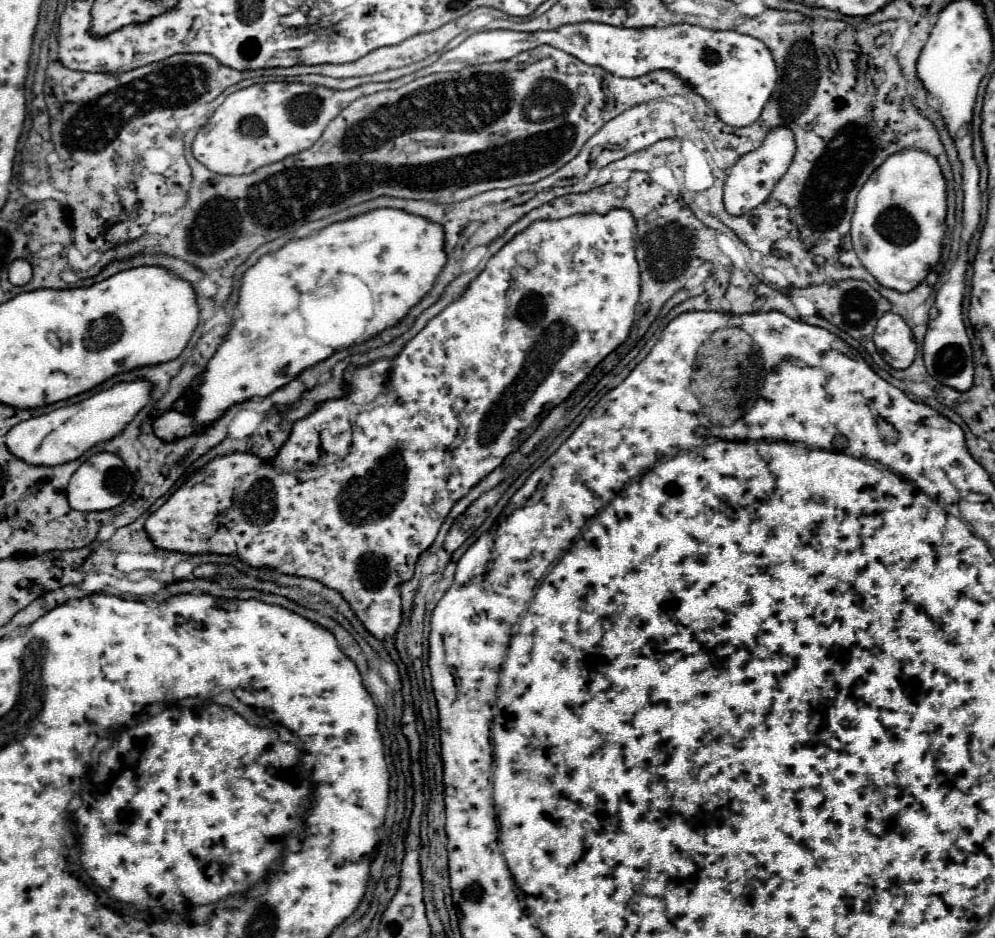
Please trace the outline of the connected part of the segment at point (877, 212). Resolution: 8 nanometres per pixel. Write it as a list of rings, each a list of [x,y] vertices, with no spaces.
[[[905,149],[887,157],[887,161],[875,169],[869,181],[863,185],[857,197],[857,209],[851,221],[851,241],[859,261],[869,269],[869,273],[889,289],[899,293],[913,291],[927,273],[937,265],[941,257],[941,241],[945,235],[945,213],[947,213],[947,195],[945,179],[937,161],[917,149]]]

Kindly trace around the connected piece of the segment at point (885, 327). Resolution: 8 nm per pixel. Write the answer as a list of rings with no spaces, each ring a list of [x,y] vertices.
[[[885,313],[873,335],[875,347],[893,369],[907,369],[917,353],[911,329],[897,313]]]

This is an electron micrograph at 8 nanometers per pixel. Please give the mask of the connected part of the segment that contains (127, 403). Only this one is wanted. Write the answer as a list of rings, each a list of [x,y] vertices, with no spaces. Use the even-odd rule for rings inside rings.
[[[131,381],[131,383],[117,383],[107,391],[99,391],[91,395],[89,399],[61,407],[53,413],[33,417],[29,421],[23,421],[21,425],[15,425],[5,435],[7,449],[21,461],[29,465],[63,465],[73,459],[79,459],[87,449],[101,441],[113,439],[127,423],[133,421],[133,417],[147,405],[149,401],[151,383],[147,381]]]

